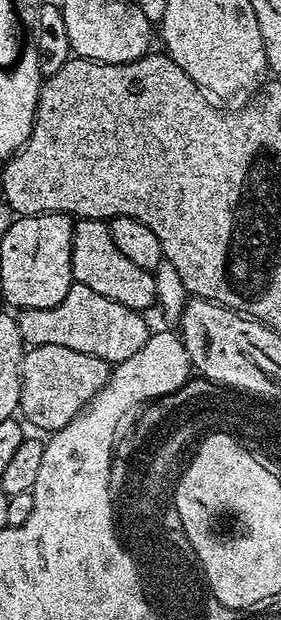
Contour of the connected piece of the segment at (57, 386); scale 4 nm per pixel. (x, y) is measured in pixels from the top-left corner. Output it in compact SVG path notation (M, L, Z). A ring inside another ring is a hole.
M41 345L24 350L19 372L19 411L22 418L46 433L54 433L69 425L69 421L73 421L73 417L77 417L92 397L107 384L109 365L97 357L89 357L89 353L77 353L61 345Z

